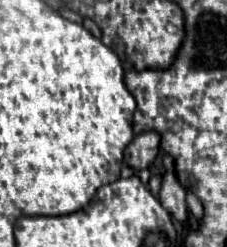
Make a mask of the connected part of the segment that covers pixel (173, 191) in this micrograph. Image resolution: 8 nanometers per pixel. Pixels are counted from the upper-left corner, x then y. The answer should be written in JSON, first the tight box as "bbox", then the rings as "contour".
{"bbox":[159,171,187,223],"contour":[[[167,171],[163,175],[161,191],[159,191],[161,205],[181,223],[187,221],[187,203],[185,203],[185,189],[179,185],[173,171]]]}

